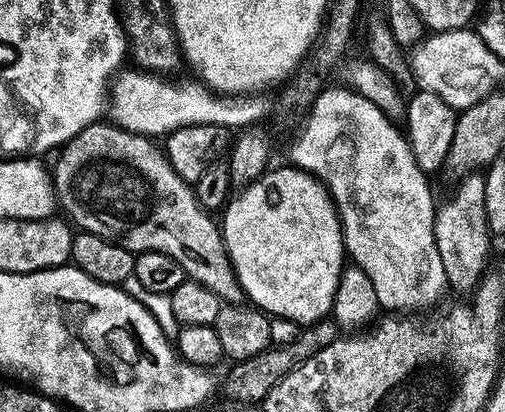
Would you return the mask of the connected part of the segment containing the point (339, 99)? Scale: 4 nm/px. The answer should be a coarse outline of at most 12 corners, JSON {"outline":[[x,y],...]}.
{"outline":[[323,90],[293,166],[326,184],[386,313],[448,291],[407,136]]}

